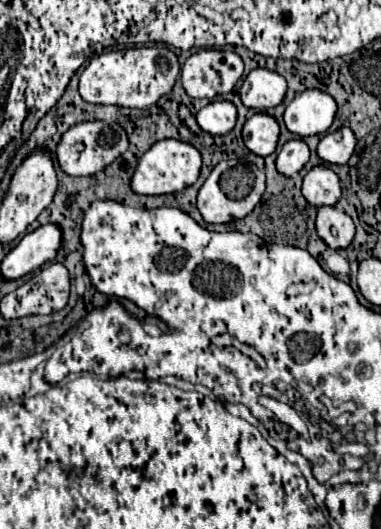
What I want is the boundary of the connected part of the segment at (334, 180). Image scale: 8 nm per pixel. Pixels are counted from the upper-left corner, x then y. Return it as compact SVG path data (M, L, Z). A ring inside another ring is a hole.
M316 166L304 176L302 194L316 208L334 206L340 200L340 178L330 168Z

